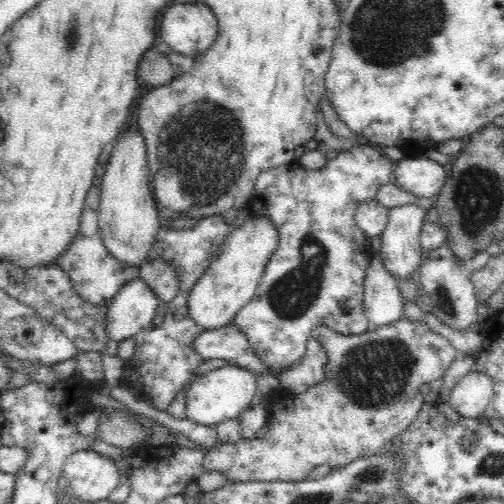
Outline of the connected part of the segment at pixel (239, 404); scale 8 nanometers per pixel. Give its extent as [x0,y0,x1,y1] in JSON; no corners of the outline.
[185,365,256,426]

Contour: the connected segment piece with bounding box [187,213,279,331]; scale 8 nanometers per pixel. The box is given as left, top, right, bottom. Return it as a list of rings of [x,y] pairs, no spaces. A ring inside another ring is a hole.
[[[250,214],[238,228],[231,228],[202,277],[187,299],[190,317],[202,330],[220,328],[232,323],[238,312],[250,303],[266,271],[266,266],[278,248],[279,233],[270,217]]]

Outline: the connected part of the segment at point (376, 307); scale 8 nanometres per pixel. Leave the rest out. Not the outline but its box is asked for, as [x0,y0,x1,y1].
[363,255,405,327]

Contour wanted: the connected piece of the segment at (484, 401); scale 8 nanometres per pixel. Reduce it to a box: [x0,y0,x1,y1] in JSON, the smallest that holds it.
[448,370,493,419]

